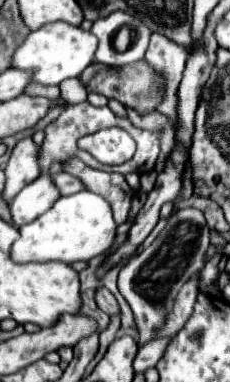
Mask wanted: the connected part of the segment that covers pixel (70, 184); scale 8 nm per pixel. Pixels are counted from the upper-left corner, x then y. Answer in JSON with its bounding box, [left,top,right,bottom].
[51,173,85,195]

